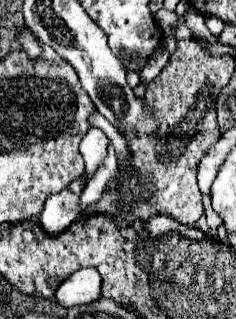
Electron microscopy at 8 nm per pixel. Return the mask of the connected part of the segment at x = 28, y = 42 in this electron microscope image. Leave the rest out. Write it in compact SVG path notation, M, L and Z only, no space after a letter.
M21 29L21 33L17 37L19 37L19 43L21 43L21 49L27 51L27 55L31 59L37 59L41 55L41 47L39 47L39 43L37 43L37 39L35 39L35 35L31 31Z

